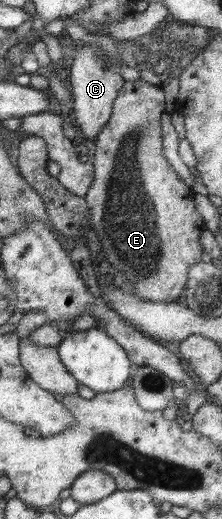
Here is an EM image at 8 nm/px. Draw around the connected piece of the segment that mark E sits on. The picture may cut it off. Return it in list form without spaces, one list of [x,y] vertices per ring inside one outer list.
[[[140,79],[124,81],[109,121],[100,128],[100,133],[94,139],[96,149],[89,160],[93,164],[94,175],[84,195],[90,211],[92,229],[95,229],[101,241],[104,261],[124,277],[127,291],[152,303],[180,301],[187,281],[188,266],[200,260],[203,252],[199,235],[204,230],[204,222],[195,211],[194,193],[183,184],[177,173],[170,169],[169,162],[162,157],[162,114],[164,95],[158,86],[149,85]]]

